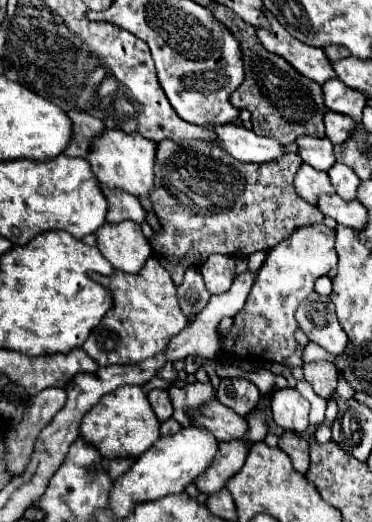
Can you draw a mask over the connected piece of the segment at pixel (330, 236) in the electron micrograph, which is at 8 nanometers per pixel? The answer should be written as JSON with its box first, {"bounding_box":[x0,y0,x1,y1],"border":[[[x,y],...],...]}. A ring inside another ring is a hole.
{"bounding_box":[221,224,337,364],"border":[[[325,224],[297,228],[287,240],[267,252],[267,260],[257,272],[255,284],[243,310],[233,318],[233,328],[221,332],[221,356],[239,356],[251,362],[283,364],[297,348],[295,342],[295,310],[299,302],[313,290],[315,280],[337,266],[335,230]]]}

